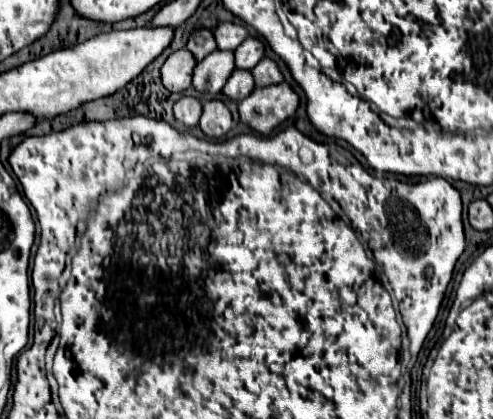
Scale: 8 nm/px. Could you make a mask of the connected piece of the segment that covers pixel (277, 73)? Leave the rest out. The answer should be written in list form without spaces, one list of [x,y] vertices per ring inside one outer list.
[[[262,58],[252,68],[252,76],[254,76],[256,86],[270,86],[270,84],[278,84],[284,80],[280,66],[272,58]]]

